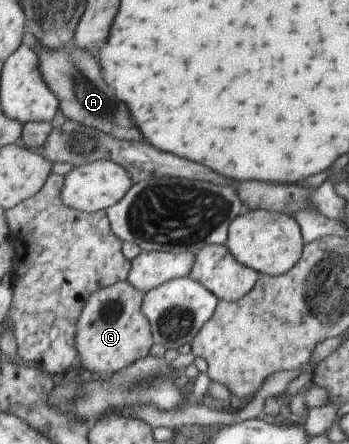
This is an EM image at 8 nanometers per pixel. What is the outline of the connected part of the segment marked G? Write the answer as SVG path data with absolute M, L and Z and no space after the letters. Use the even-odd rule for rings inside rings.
M126 280L90 294L78 318L74 336L78 351L76 364L87 374L106 378L148 355L152 334L149 332L149 320L142 313L143 300L145 294Z

